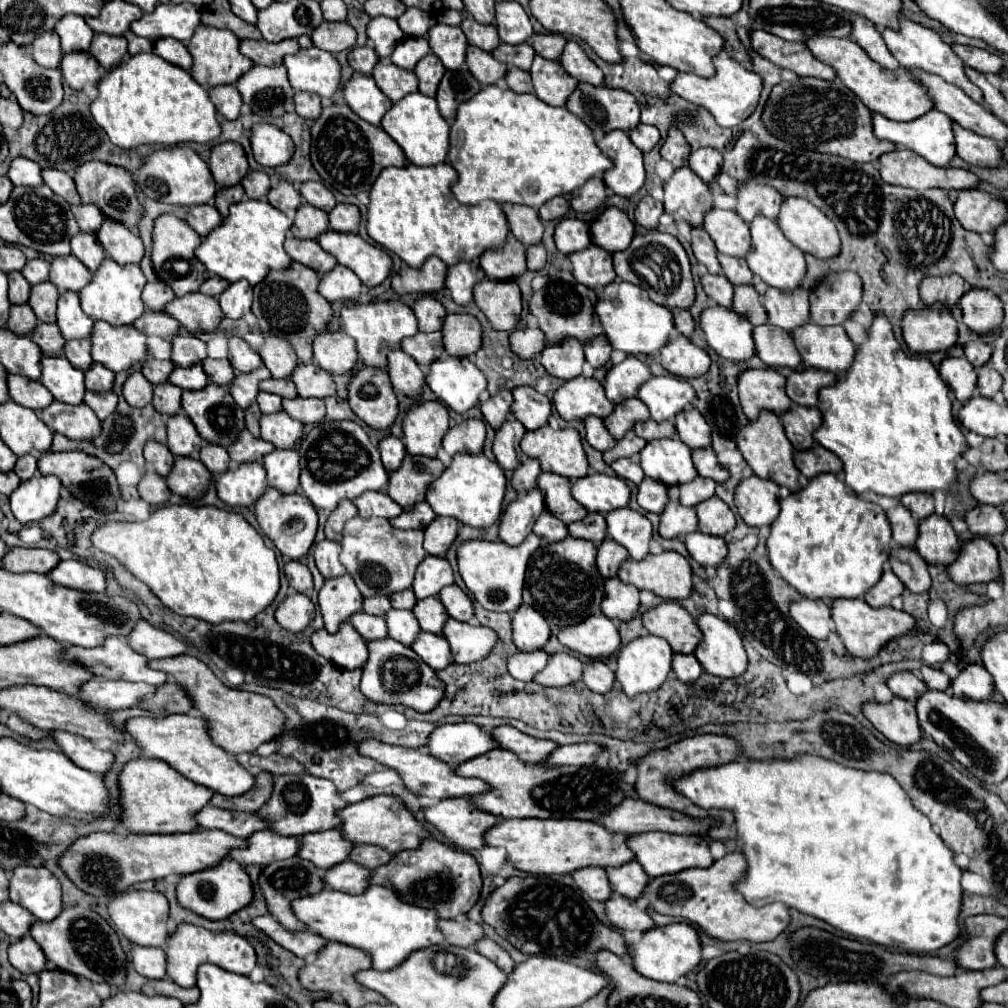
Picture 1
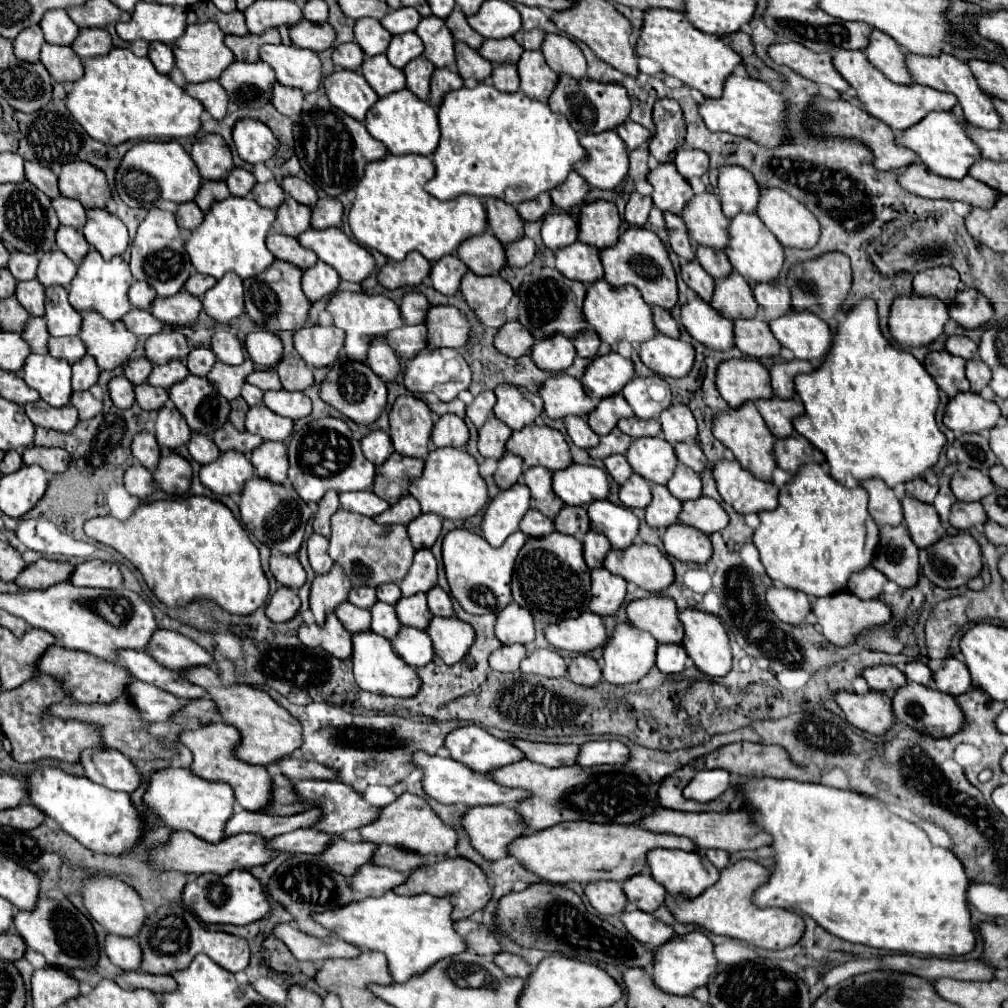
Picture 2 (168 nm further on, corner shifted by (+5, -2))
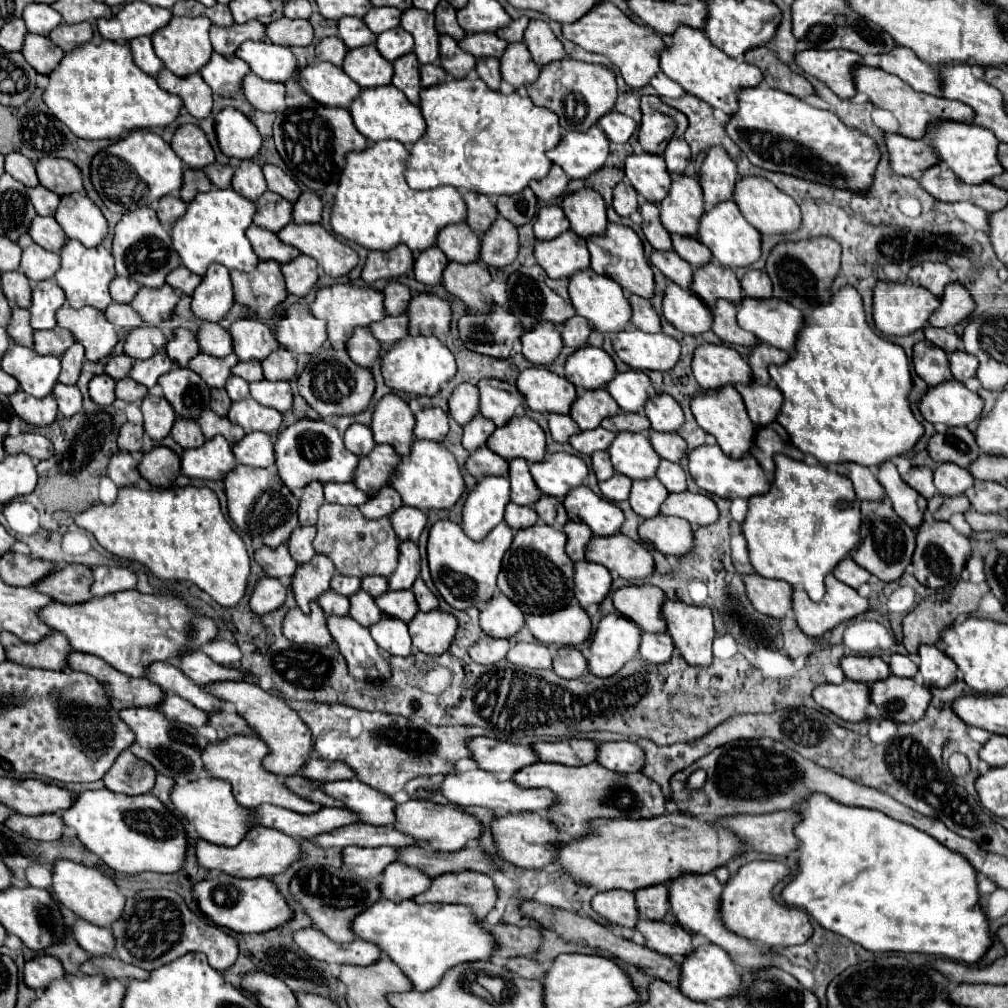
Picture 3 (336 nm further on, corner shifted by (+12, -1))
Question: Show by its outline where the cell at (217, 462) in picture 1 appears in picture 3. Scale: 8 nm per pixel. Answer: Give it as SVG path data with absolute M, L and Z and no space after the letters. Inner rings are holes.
M176 419L172 429L172 439L184 449L198 449L206 443L206 437L200 431L200 425L192 419Z

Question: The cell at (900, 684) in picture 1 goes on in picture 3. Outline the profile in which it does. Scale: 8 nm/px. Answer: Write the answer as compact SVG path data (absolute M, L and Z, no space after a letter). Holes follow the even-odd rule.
M870 655L844 657L840 661L840 667L850 681L858 681L866 685L874 685L876 681L882 681L890 675L888 663L884 663L880 657L870 657Z

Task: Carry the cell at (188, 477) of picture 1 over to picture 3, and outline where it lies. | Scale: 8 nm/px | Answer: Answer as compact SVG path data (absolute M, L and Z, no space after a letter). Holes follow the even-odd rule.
M168 447L146 451L138 465L140 475L154 487L170 487L180 475L180 457Z

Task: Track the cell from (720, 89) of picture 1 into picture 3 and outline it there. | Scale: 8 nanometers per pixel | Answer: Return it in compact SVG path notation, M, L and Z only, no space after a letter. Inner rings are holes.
M766 85L738 91L738 111L730 115L724 129L754 165L834 187L864 191L880 159L876 143L868 135L848 129L830 111L810 107L798 97Z

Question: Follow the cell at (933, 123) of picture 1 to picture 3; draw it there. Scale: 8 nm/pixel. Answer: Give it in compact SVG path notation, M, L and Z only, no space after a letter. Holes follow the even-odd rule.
M934 119L926 127L924 141L936 151L940 157L940 163L944 163L950 171L954 171L956 177L960 177L964 183L984 183L994 175L1000 175L1004 169L996 159L996 147L998 139L992 135L992 131L982 129L974 123L960 123L950 119Z

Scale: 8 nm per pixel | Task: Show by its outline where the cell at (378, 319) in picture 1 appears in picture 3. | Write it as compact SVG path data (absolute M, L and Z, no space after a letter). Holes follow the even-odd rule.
M332 285L316 291L316 299L312 303L312 313L326 319L328 323L328 339L346 343L354 331L354 327L368 327L374 321L386 317L384 311L384 295L376 289L354 287L354 285Z

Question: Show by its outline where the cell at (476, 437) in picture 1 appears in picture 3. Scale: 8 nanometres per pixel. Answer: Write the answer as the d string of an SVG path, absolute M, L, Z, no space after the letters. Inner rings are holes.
M440 407L424 409L416 415L416 427L414 435L418 439L430 439L430 441L444 441L448 435L448 415Z

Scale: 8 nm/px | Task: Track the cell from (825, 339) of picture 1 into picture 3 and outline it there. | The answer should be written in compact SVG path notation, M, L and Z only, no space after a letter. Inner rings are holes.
M746 297L738 309L738 323L762 343L792 353L804 327L804 313L782 299Z

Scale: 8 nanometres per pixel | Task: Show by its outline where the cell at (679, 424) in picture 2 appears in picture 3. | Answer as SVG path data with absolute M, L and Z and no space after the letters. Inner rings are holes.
M666 393L650 397L646 403L646 417L652 423L652 429L660 433L678 433L684 423L682 407L678 407L674 397Z

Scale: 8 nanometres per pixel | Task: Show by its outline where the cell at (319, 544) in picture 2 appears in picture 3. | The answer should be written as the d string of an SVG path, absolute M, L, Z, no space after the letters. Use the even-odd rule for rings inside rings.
M296 527L292 531L288 549L290 549L292 559L298 561L300 565L310 563L314 559L314 555L316 555L316 551L312 547L314 537L316 537L316 527Z

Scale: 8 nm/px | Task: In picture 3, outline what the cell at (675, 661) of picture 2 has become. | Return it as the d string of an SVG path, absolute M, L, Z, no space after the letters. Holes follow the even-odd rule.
M644 633L640 643L640 657L644 657L648 663L664 665L670 661L674 653L674 643L668 633Z

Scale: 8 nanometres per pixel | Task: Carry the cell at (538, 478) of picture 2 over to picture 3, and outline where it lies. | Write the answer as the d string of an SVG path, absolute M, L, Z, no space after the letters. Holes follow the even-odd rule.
M526 459L510 461L510 475L508 477L510 477L510 485L512 485L510 499L516 505L532 507L542 497L542 491L536 487L534 477L530 475L530 465Z

